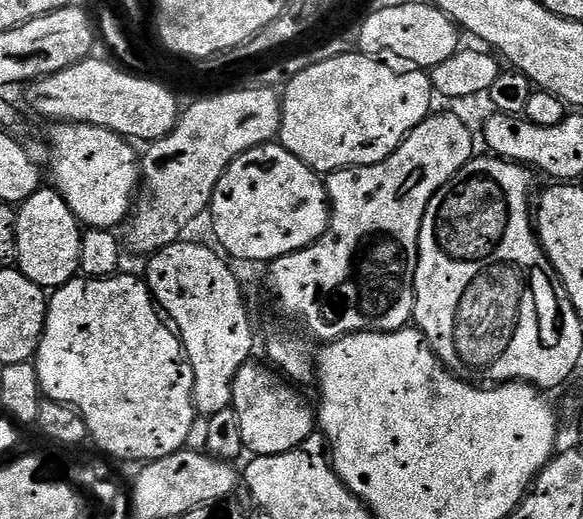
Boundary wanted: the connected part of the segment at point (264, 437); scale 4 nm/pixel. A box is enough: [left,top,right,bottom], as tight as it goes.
[231,360,317,456]

